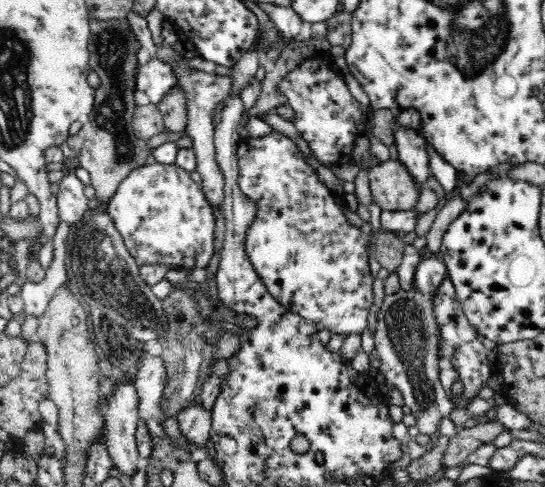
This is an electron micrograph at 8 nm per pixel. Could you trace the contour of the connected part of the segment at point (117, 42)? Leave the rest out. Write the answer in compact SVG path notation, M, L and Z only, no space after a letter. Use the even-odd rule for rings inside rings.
M127 17L112 18L110 20L100 20L92 18L89 22L90 34L88 34L88 65L90 70L96 72L100 80L99 86L94 88L94 104L87 121L82 123L79 135L83 138L82 147L78 155L77 165L85 168L91 178L91 184L95 188L95 203L103 205L110 200L116 192L120 183L134 168L144 165L150 151L146 151L146 141L138 139L134 135L131 125L133 114L136 108L134 102L134 92L137 90L136 78L140 61L138 53L141 44L136 38L128 23Z

